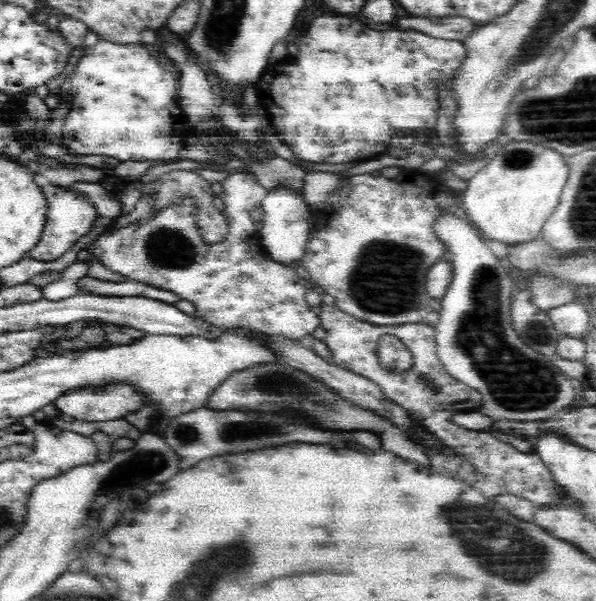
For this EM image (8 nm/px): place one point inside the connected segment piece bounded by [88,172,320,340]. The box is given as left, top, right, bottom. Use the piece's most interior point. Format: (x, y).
(233, 284)

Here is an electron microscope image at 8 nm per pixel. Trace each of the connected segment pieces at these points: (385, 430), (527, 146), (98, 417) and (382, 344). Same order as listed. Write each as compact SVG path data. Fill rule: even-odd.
M288 363L258 364L258 366L252 366L252 368L234 372L215 390L212 390L212 394L208 396L208 402L204 407L218 410L236 409L238 411L278 410L278 408L298 410L300 408L302 412L320 420L320 424L324 428L374 432L380 436L384 450L396 452L398 456L402 456L406 460L414 460L416 464L422 466L430 465L429 457L424 448L416 445L410 435L404 433L401 428L392 425L390 421L378 416L371 410L360 408L348 400L342 400L337 392L334 394L333 388L330 390L330 387L322 384L320 380L312 378L307 372L293 368Z
M512 141L496 147L486 166L465 181L464 212L488 238L520 245L539 239L546 219L560 202L568 172L565 156L532 142Z
M114 384L106 388L86 386L64 392L55 402L62 414L85 422L103 422L122 418L146 405L145 396L131 384Z
M390 330L385 331L377 343L378 360L384 370L394 374L402 374L402 372L408 372L414 366L412 353L402 343L402 340L394 336Z

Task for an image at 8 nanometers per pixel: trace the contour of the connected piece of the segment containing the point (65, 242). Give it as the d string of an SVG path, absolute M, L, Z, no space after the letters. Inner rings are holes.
M45 182L42 190L48 205L46 225L38 244L30 250L28 256L37 260L51 261L60 258L66 252L70 252L74 248L74 242L78 242L80 236L87 235L92 230L98 214L94 210L94 204L88 200L88 197L84 196L84 193L66 192L66 189L52 185L50 182Z

